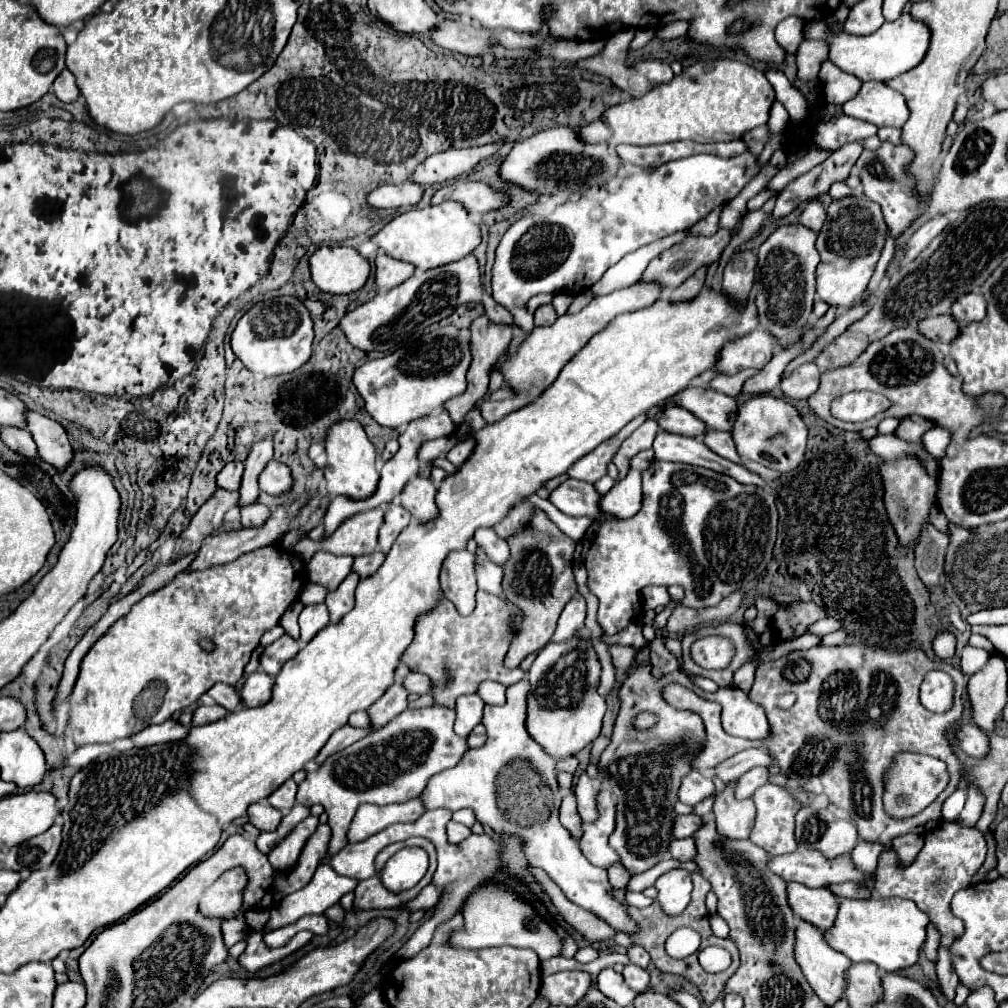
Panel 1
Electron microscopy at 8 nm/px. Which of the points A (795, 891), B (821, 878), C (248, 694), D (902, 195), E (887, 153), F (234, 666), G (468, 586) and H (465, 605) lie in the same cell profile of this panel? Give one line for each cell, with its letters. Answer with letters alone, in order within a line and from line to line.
A
B
C
D E
F
G H

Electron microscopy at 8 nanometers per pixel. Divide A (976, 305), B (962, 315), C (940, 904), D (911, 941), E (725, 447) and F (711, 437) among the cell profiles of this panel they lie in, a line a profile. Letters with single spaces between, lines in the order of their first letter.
A B
C
D
E F

